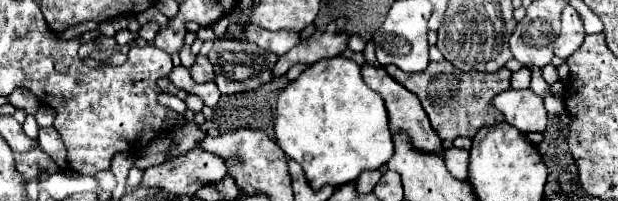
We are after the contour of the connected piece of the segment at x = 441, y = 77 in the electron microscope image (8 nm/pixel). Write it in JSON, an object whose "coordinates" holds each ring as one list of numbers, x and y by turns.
{"coordinates":[[441,60,441,62,431,62,427,70,415,72,415,74,407,74,399,70,397,66,385,66,385,70,395,82,405,86,409,92,413,92,421,100,421,106,425,108,441,140,453,142,459,136,473,138,479,128,505,122,505,116,497,108,493,108,493,98,511,88,509,68,503,68,495,74,485,74,485,72,475,72,475,70,463,72,455,68,451,62]]}

